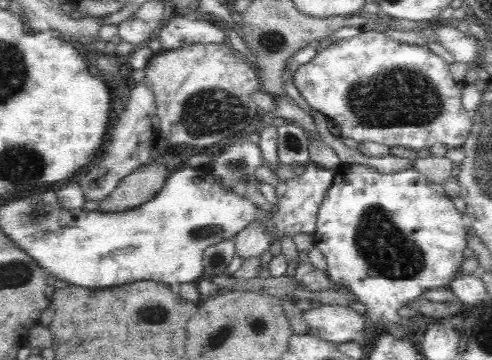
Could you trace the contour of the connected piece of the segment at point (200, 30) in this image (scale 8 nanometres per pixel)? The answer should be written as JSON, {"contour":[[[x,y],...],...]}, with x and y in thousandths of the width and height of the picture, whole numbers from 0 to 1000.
{"contour":[[[354,47],[331,64],[317,92],[337,139],[362,133],[366,122],[390,122],[390,117],[431,122],[431,117],[455,117],[463,106],[463,92],[447,69],[394,47]]]}

